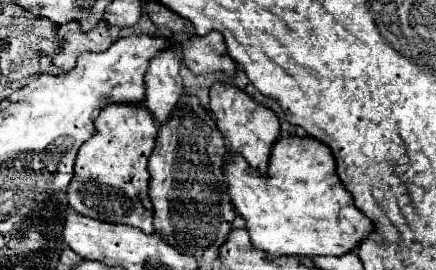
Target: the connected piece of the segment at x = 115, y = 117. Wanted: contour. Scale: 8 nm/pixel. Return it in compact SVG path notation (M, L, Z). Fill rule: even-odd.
M143 102L109 104L95 120L97 134L87 140L77 154L75 174L67 188L69 206L89 218L131 224L145 234L153 234L153 204L147 194L147 158L155 148L157 122Z

